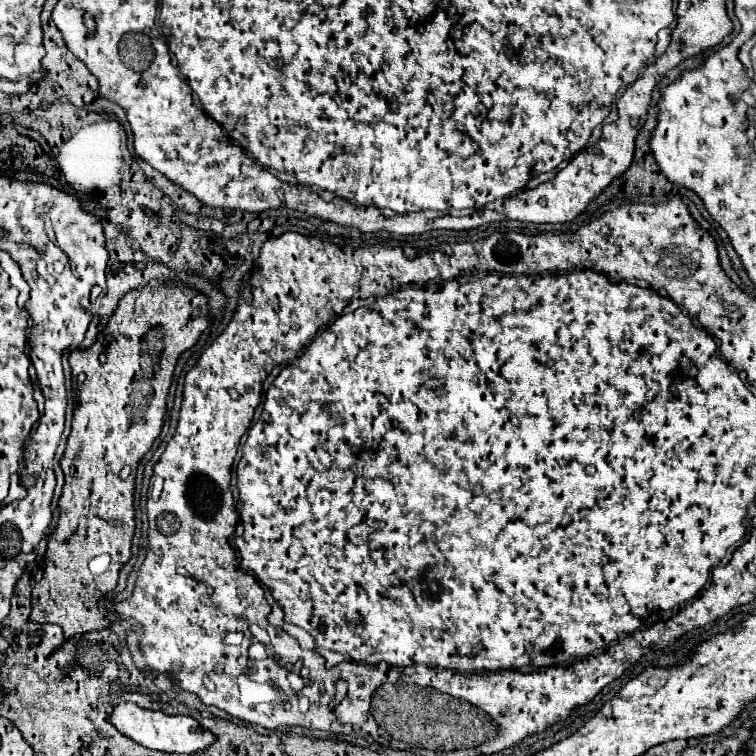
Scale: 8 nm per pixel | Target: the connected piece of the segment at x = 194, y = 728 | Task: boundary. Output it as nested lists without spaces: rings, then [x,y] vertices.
[[[121,702],[113,708],[111,716],[109,716],[109,722],[123,734],[127,736],[129,740],[145,746],[145,748],[151,748],[151,750],[159,750],[159,752],[177,752],[177,754],[193,754],[193,752],[199,752],[207,746],[211,746],[215,742],[215,736],[201,728],[197,720],[193,720],[191,716],[169,716],[169,714],[163,714],[159,710],[147,710],[147,708],[141,708],[133,702]]]

